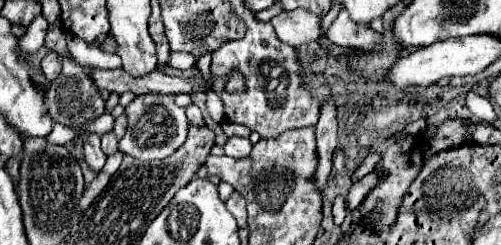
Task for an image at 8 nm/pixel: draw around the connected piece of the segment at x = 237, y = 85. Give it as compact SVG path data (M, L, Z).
M231 71L231 73L229 73L229 79L227 79L227 83L225 83L225 89L227 89L229 93L235 93L235 95L245 93L245 79L241 77L239 71Z

